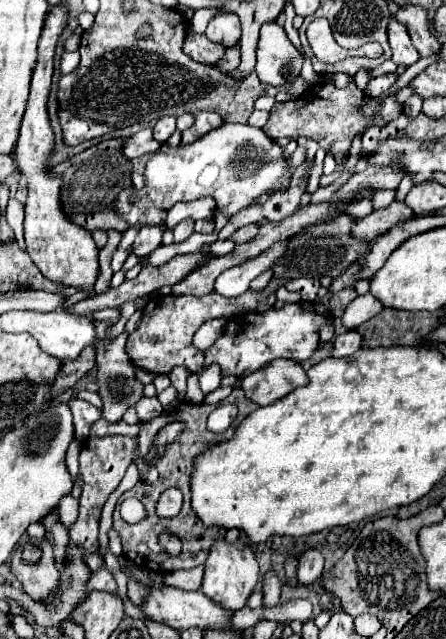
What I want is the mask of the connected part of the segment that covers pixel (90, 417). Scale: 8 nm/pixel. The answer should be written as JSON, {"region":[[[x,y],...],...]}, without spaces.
{"region":[[[73,397],[69,401],[69,407],[71,407],[71,413],[73,413],[73,425],[75,425],[75,439],[79,443],[83,443],[87,437],[89,437],[89,427],[101,417],[101,411],[97,407],[93,407],[91,403],[79,399],[79,397]]]}

